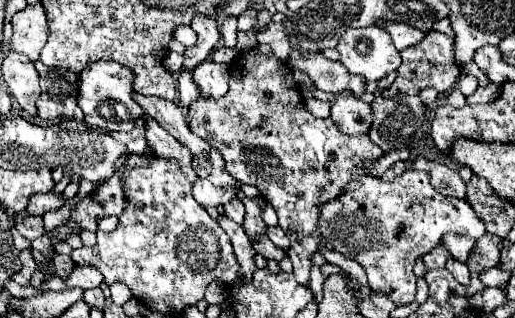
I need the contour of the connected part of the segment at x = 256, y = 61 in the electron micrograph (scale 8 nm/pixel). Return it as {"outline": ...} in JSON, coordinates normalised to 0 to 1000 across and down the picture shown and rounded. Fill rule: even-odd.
{"outline":[[[501,135],[493,154],[462,173],[450,198],[450,230],[447,230],[447,280],[435,305],[427,311],[416,311],[416,305],[388,305],[384,318],[377,318],[369,336],[365,336],[365,393],[369,406],[388,425],[396,443],[404,443],[416,469],[423,469],[439,506],[439,538],[462,563],[466,575],[482,575],[482,582],[497,582],[505,613],[513,613],[520,626],[520,638],[536,657],[540,670],[540,689],[544,689],[544,714],[555,726],[555,739],[563,745],[563,783],[559,783],[559,802],[563,802],[563,821],[571,833],[571,871],[579,890],[602,903],[602,840],[606,840],[606,802],[617,789],[617,770],[625,764],[625,745],[617,745],[617,657],[625,657],[625,645],[633,645],[633,632],[645,632],[649,619],[656,619],[656,607],[664,607],[664,594],[672,588],[672,569],[687,569],[687,557],[711,557],[718,550],[718,519],[730,513],[738,494],[742,494],[742,469],[734,456],[726,456],[715,425],[687,425],[687,431],[672,431],[672,418],[656,418],[656,399],[649,393],[649,381],[641,374],[614,374],[594,336],[590,336],[590,318],[586,318],[586,299],[583,299],[583,280],[579,267],[571,261],[571,242],[567,242],[567,223],[563,211],[555,204],[555,192],[544,192],[528,148],[517,142],[517,135]]]}

